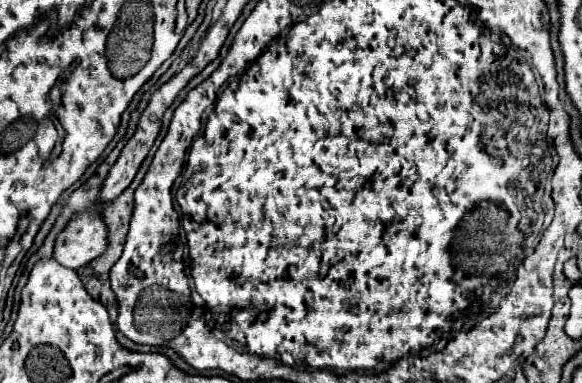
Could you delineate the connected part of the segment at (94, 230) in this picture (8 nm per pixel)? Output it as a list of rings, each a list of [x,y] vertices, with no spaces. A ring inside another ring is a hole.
[[[79,213],[57,237],[53,257],[65,267],[79,269],[105,251],[105,237],[105,223],[95,213]]]

